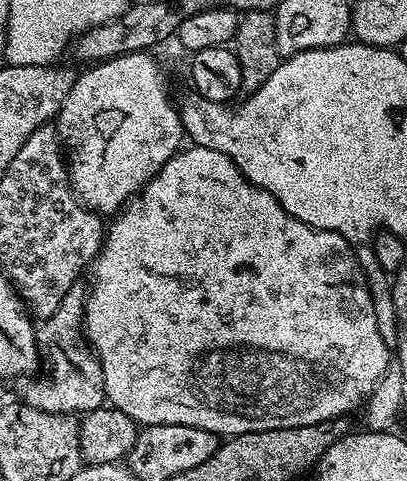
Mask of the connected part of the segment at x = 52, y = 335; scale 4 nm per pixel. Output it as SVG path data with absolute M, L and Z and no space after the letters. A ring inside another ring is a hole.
M77 288L70 289L68 295L64 295L60 307L56 307L54 314L45 318L41 322L42 325L39 324L36 329L41 348L45 352L47 349L54 360L50 365L50 381L27 380L23 384L27 385L22 389L21 400L40 411L85 415L93 409L102 407L106 401L104 371L82 330L86 316L87 294L78 292Z

